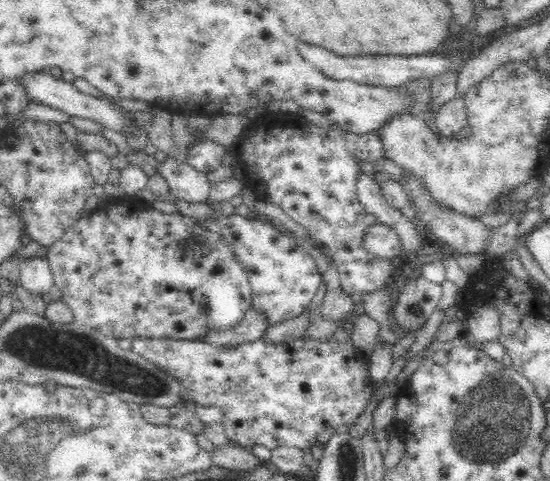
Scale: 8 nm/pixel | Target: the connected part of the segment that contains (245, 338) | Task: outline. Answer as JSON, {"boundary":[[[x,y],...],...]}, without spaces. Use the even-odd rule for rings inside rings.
{"boundary":[[[250,309],[244,314],[244,319],[232,329],[220,329],[220,331],[212,329],[195,341],[216,347],[238,346],[260,340],[266,329],[268,328],[263,313]]]}

